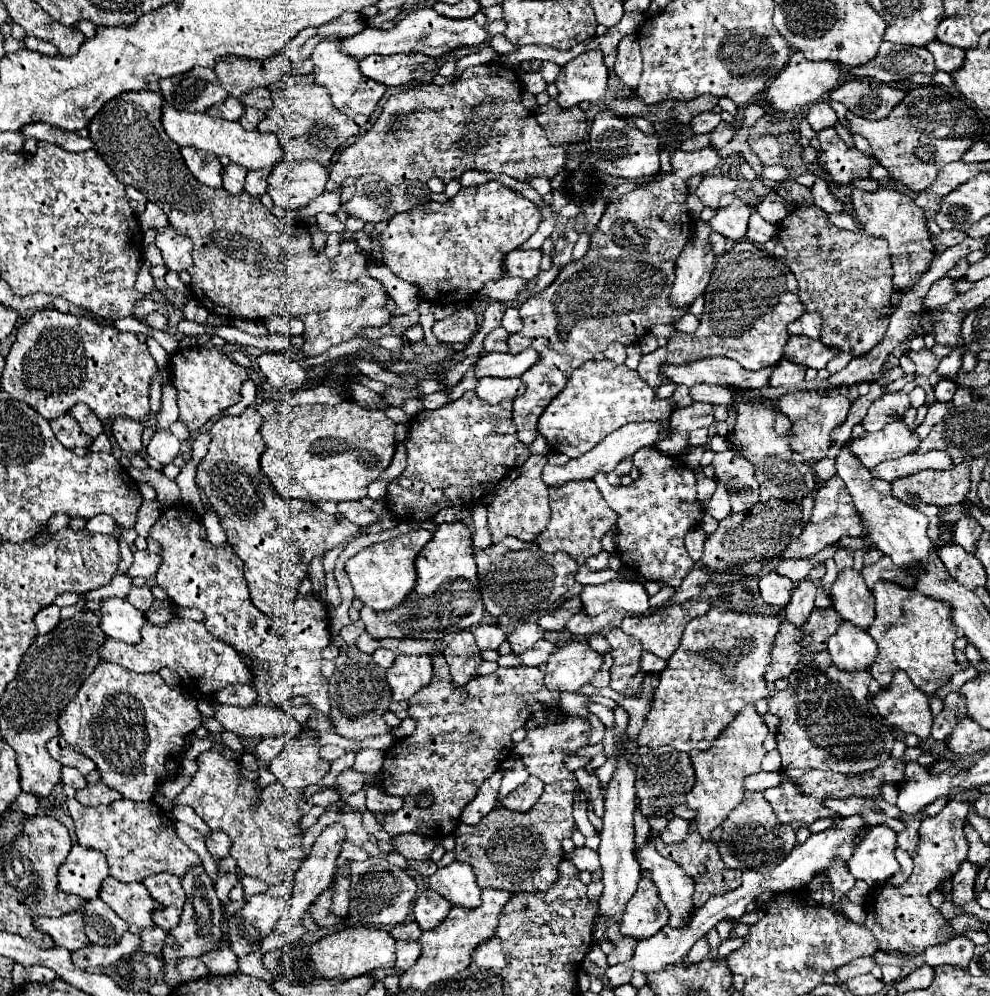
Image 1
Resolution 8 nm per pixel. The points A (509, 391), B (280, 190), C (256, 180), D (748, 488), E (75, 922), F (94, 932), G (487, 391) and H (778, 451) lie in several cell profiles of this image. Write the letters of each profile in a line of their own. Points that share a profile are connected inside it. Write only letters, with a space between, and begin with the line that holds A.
A G
B
C
D
E
F
H

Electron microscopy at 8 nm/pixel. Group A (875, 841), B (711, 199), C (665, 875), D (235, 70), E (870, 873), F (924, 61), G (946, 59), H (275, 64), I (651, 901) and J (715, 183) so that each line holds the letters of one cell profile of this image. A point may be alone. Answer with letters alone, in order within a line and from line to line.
A E
B J
C
D H
F
G
I

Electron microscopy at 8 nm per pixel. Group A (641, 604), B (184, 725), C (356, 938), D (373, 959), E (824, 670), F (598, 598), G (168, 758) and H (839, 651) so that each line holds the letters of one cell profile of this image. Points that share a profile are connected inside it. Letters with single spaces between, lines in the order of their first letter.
A F
B G
C D
E
H

